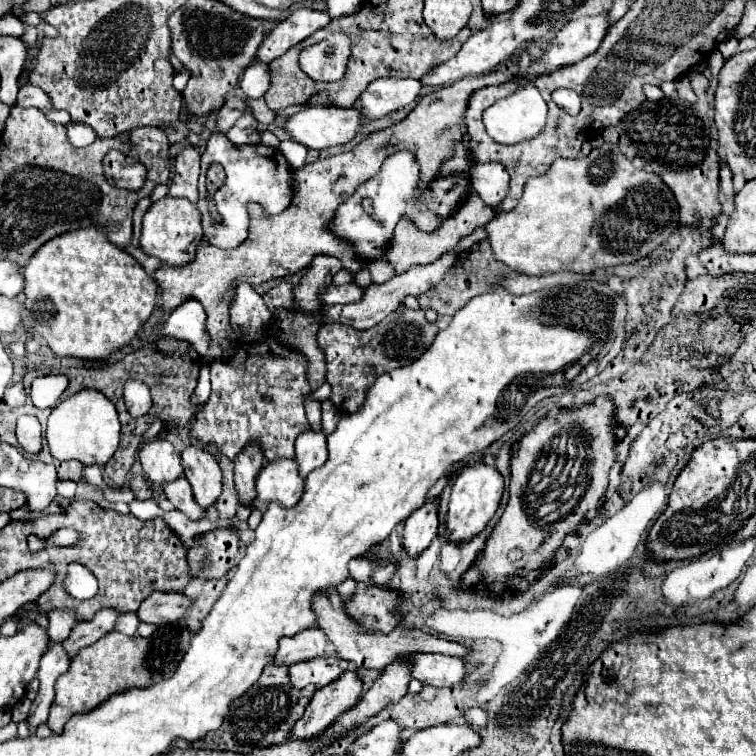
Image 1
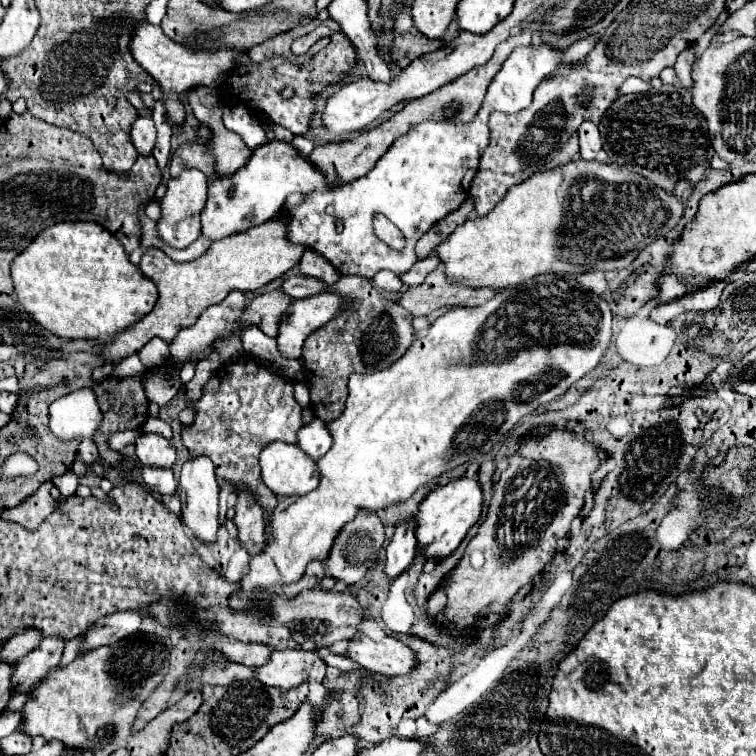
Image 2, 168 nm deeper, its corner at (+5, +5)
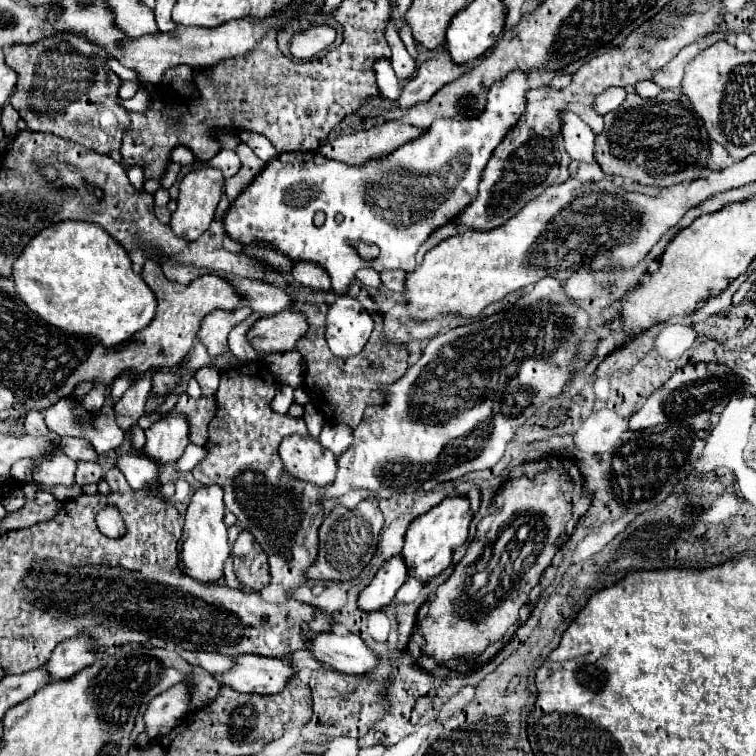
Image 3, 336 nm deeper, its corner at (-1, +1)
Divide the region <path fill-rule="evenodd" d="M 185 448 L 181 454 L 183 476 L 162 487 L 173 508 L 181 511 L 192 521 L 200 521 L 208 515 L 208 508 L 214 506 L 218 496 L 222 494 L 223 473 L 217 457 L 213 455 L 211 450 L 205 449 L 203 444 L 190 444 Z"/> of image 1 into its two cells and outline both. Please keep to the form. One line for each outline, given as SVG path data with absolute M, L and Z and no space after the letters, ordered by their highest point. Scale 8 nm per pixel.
M190 444L185 448L181 454L183 476L186 476L186 479L188 479L196 502L198 502L202 508L208 510L209 507L216 504L218 496L222 494L223 473L218 464L217 457L213 455L211 450L205 449L203 444Z
M182 476L176 481L171 481L162 487L173 508L181 511L183 515L188 516L192 521L203 520L208 515L208 510L202 508L196 502L192 487L189 485L186 476Z

